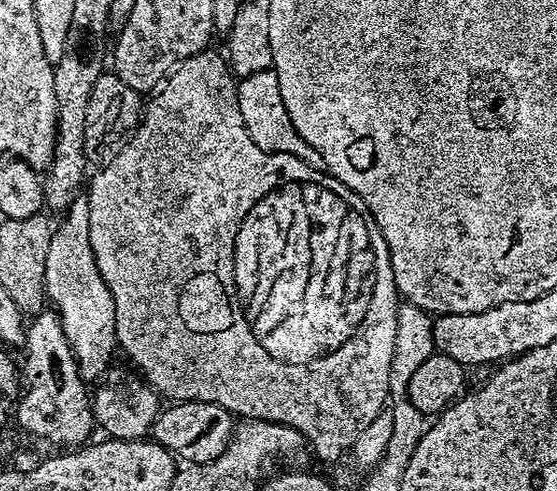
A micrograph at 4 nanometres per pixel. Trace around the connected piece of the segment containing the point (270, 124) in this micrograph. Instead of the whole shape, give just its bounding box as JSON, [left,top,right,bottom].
[236,71,327,171]

